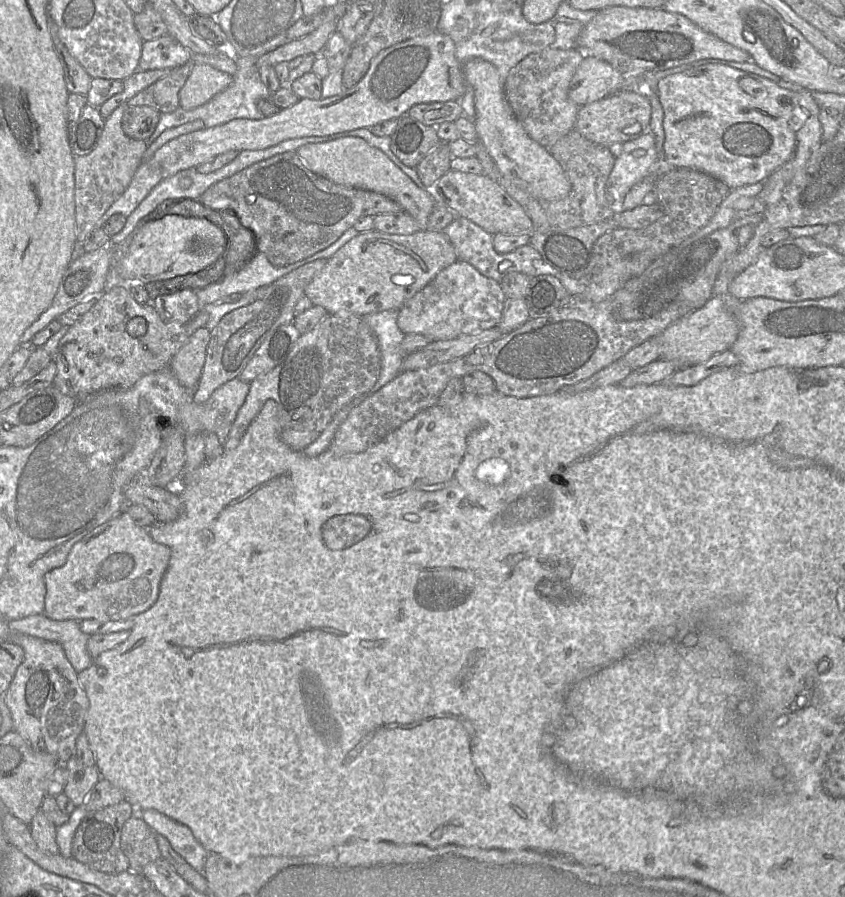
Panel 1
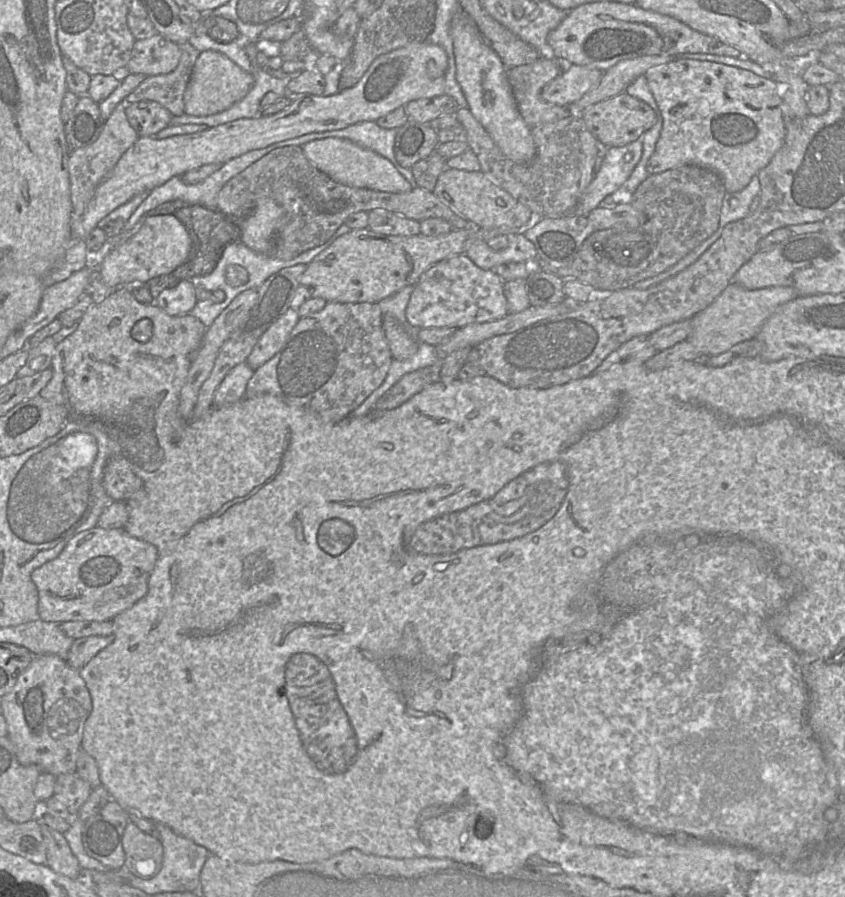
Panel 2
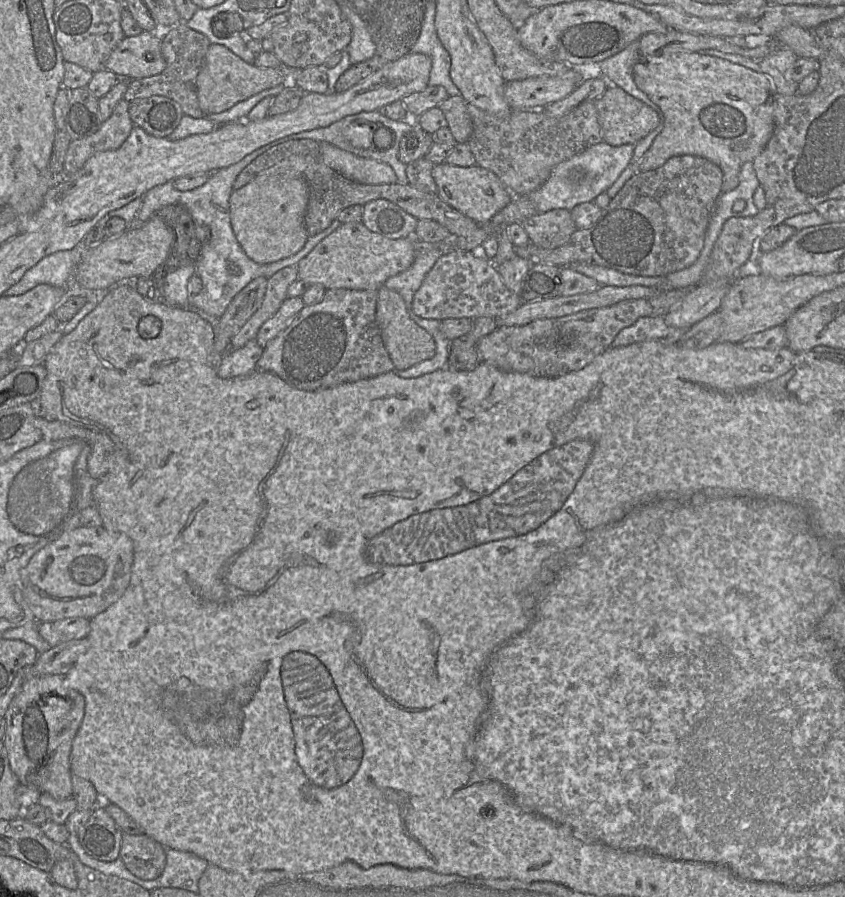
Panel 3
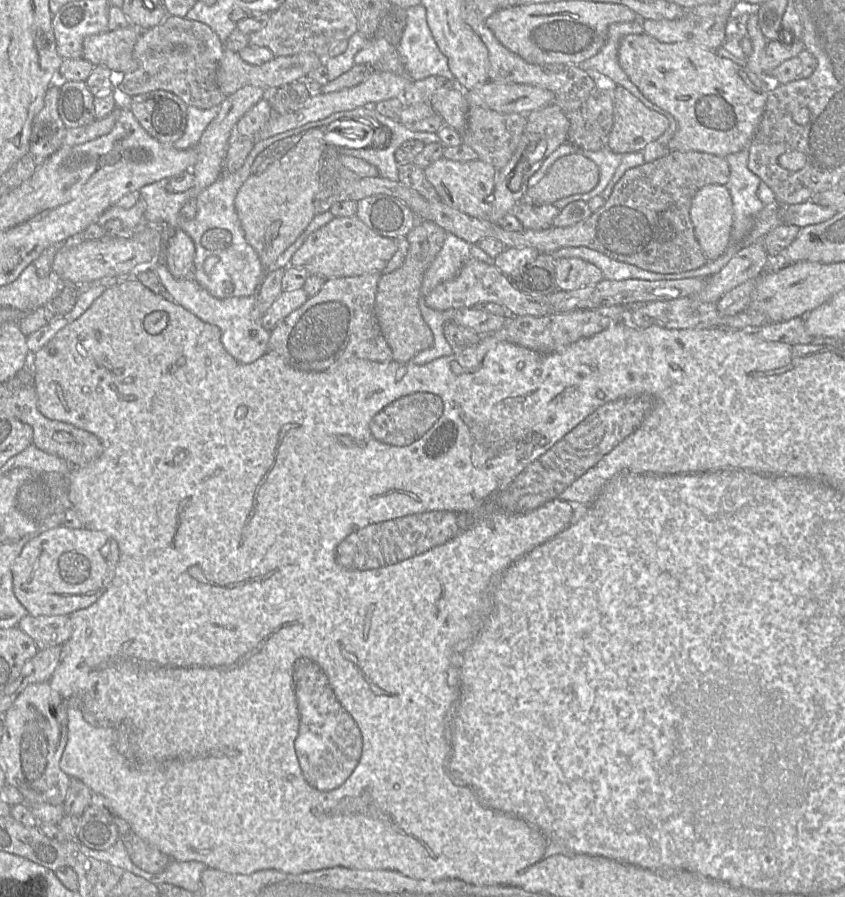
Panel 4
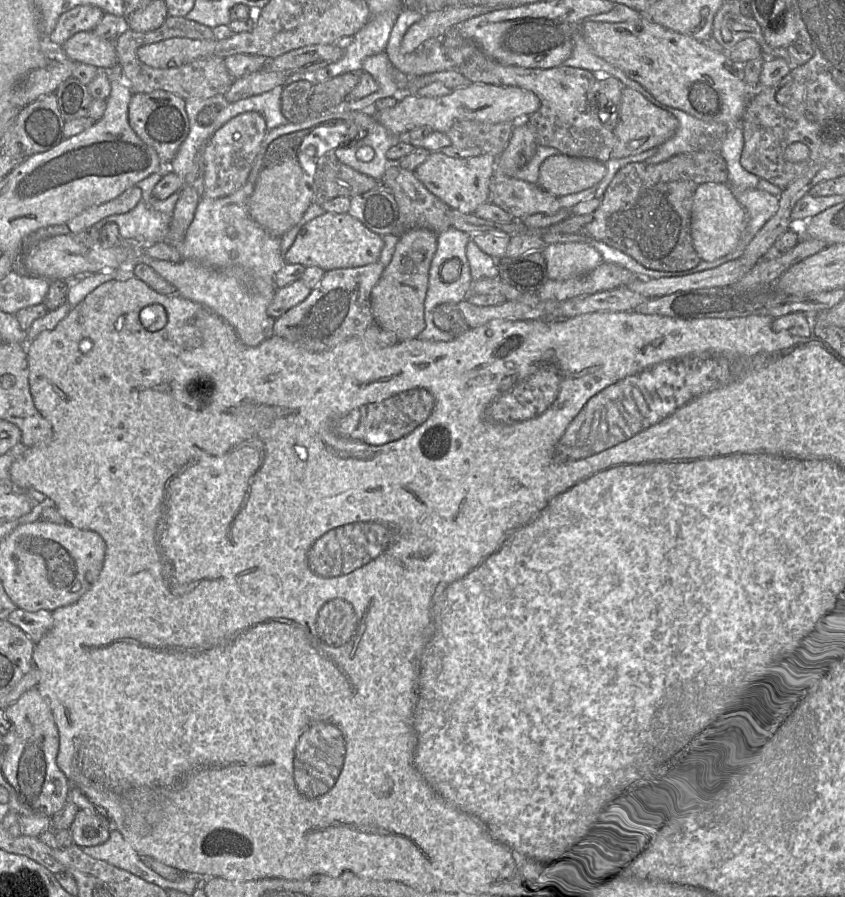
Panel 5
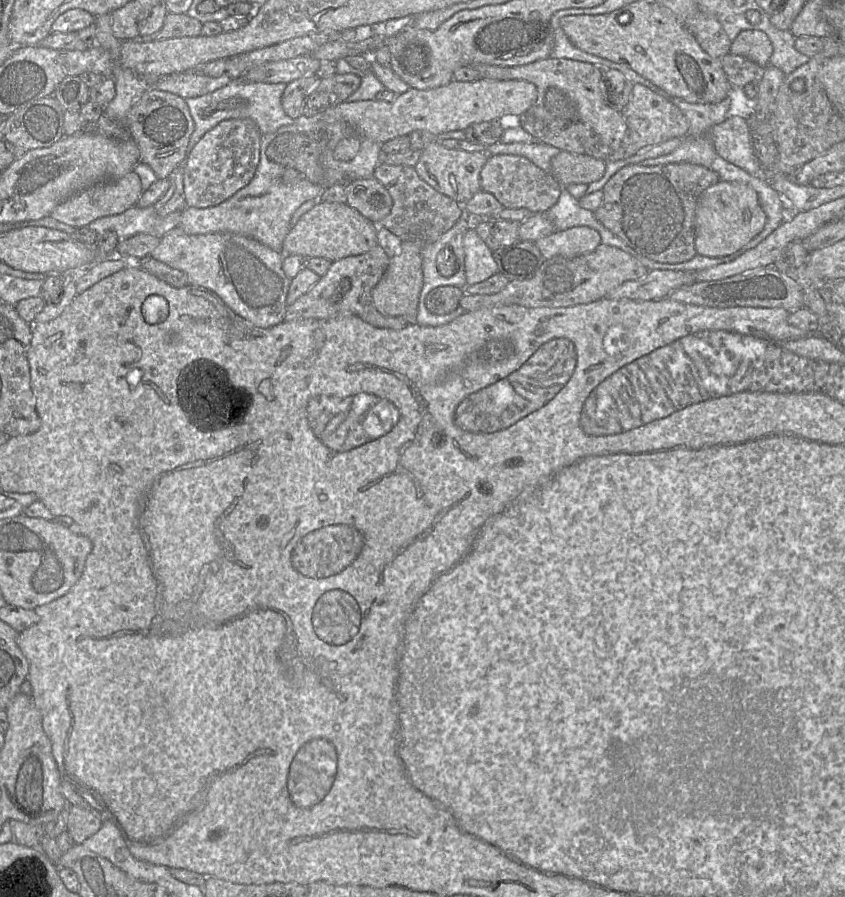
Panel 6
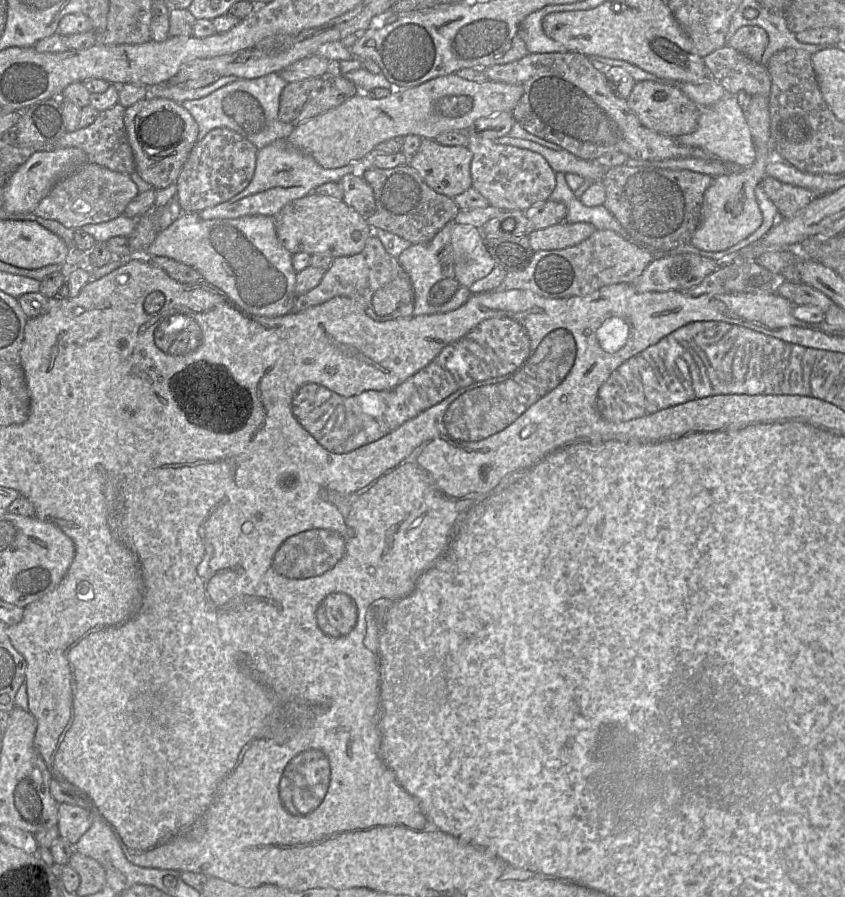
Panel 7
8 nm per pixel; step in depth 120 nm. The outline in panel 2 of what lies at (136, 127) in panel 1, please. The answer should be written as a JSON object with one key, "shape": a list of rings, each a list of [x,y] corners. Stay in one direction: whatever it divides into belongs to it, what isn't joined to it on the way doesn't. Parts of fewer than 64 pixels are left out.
{"shape":[[[142,100],[125,105],[126,118],[139,137],[150,137],[170,125],[172,114],[155,101]]]}

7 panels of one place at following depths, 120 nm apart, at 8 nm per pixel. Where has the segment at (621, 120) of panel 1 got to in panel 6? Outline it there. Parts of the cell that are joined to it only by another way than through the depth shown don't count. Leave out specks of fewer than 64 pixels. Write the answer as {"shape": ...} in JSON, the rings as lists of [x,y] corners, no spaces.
{"shape":[[[633,84],[628,103],[622,110],[627,125],[627,134],[622,144],[605,161],[619,161],[629,158],[642,149],[648,149],[673,138],[684,138],[689,123],[682,111],[668,99],[641,84]]]}

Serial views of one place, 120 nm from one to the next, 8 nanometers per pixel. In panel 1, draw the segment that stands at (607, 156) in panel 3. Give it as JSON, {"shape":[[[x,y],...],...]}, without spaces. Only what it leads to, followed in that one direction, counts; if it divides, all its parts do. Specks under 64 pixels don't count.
{"shape":[[[648,131],[637,139],[617,147],[618,155],[607,180],[607,192],[616,205],[621,205],[626,194],[646,178],[656,179],[675,169],[665,156],[659,157],[655,137]]]}

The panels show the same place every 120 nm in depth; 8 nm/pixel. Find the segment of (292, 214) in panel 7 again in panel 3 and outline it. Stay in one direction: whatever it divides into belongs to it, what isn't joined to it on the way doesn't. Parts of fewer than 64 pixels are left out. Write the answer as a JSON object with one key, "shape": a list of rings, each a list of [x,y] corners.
{"shape":[[[362,222],[342,223],[296,265],[298,278],[308,285],[319,284],[327,289],[378,290],[392,276],[407,270],[416,257],[414,238],[389,239],[370,231]]]}

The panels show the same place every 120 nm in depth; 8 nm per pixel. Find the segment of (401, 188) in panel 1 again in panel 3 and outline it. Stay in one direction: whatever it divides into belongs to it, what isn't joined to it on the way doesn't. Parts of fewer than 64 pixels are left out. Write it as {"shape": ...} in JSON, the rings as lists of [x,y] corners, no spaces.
{"shape":[[[320,142],[324,163],[344,177],[368,185],[397,183],[393,168],[374,159],[356,156],[330,143]]]}

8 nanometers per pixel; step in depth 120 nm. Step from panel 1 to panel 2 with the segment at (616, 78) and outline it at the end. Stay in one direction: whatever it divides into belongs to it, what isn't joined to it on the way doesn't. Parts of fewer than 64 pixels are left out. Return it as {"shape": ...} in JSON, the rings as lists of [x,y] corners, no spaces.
{"shape":[[[566,64],[563,72],[542,89],[542,98],[552,104],[569,107],[581,99],[600,81],[601,70]]]}

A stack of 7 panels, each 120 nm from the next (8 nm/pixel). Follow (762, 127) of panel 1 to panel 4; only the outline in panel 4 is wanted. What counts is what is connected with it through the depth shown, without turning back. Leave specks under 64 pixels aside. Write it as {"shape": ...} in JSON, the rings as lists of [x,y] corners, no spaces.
{"shape":[[[645,33],[637,35],[627,35],[620,41],[618,48],[618,62],[622,70],[629,77],[630,81],[650,102],[670,113],[676,121],[676,131],[672,139],[669,141],[670,152],[697,151],[726,157],[727,155],[737,153],[743,150],[745,146],[748,146],[758,126],[766,102],[767,92],[770,90],[770,86],[774,82],[772,80],[766,80],[765,83],[762,83],[762,88],[757,87],[750,81],[748,75],[745,72],[745,68],[738,66],[731,60],[716,55],[713,51],[714,50],[710,50],[708,48],[690,42],[663,43]]]}

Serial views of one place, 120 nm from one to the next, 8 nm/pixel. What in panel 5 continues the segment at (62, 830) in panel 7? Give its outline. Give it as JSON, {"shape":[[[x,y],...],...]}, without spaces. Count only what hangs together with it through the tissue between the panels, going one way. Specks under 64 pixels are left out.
{"shape":[[[100,807],[97,812],[79,809],[69,829],[74,844],[79,847],[96,846],[109,839],[111,820],[106,818],[105,811]]]}

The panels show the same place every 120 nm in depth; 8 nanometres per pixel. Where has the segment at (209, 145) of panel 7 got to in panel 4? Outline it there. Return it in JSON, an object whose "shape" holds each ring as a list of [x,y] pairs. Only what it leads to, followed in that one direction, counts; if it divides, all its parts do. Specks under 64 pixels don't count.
{"shape":[[[264,97],[234,125],[228,140],[224,173],[234,173],[242,167],[258,141],[261,130],[273,115],[270,103]]]}

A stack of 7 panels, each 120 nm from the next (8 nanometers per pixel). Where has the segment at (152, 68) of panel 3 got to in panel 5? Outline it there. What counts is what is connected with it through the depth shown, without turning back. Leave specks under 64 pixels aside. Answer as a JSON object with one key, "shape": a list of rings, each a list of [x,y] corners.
{"shape":[[[92,31],[74,34],[61,51],[74,62],[93,65],[100,71],[109,71],[118,64],[115,40],[103,39]]]}

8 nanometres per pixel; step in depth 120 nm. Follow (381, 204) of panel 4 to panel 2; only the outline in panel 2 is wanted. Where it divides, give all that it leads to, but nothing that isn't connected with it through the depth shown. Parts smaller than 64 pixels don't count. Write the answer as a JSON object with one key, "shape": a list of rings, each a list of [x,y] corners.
{"shape":[[[374,209],[368,212],[368,228],[383,235],[414,236],[420,233],[420,222],[385,209]]]}

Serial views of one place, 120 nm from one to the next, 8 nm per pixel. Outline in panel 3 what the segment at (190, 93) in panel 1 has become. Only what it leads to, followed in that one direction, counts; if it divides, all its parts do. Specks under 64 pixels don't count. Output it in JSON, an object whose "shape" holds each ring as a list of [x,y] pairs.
{"shape":[[[211,44],[196,79],[198,103],[205,114],[221,113],[264,90],[287,84],[288,81],[290,81],[289,71],[284,66],[256,67],[246,63],[225,46]]]}

